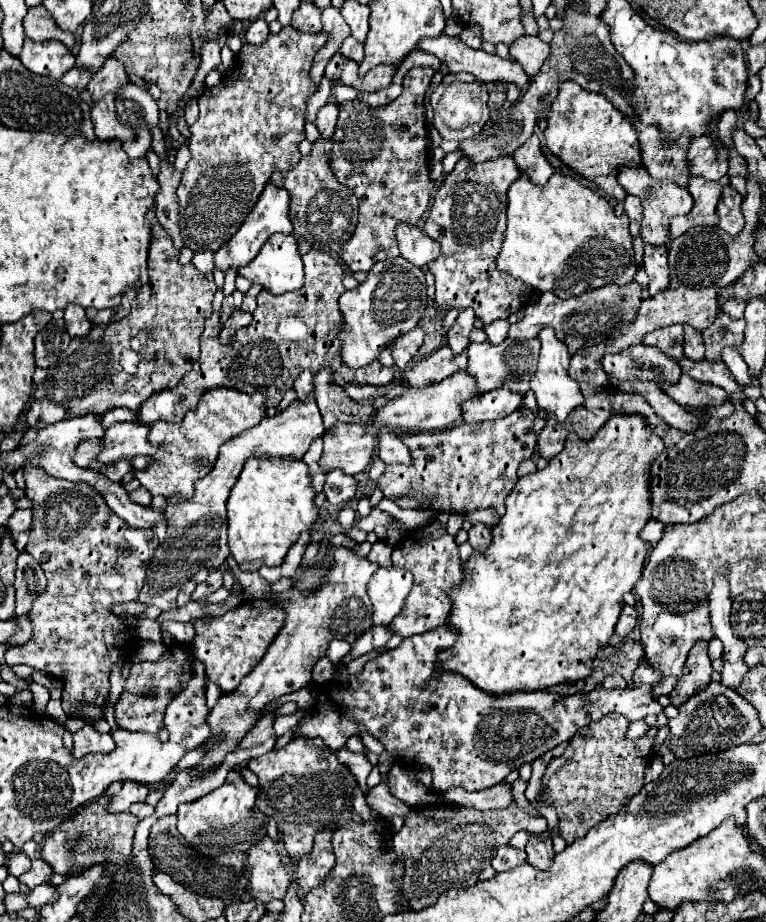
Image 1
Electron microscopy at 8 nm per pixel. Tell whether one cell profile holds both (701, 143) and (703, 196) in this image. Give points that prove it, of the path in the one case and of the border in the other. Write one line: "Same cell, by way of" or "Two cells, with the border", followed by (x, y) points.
Two cells, with the border (690, 177), (702, 177), (709, 181), (720, 181), (724, 176), (728, 175)

